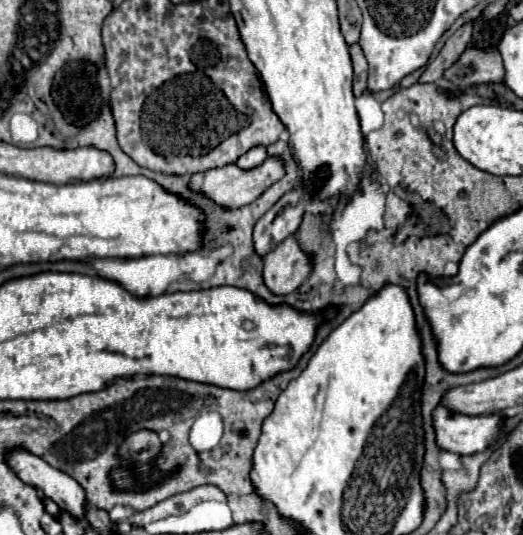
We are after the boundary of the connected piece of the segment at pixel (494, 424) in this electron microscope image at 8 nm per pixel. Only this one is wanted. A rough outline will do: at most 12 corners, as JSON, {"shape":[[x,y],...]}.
{"shape":[[438,405],[436,441],[472,455],[494,445],[502,415],[464,415]]}

